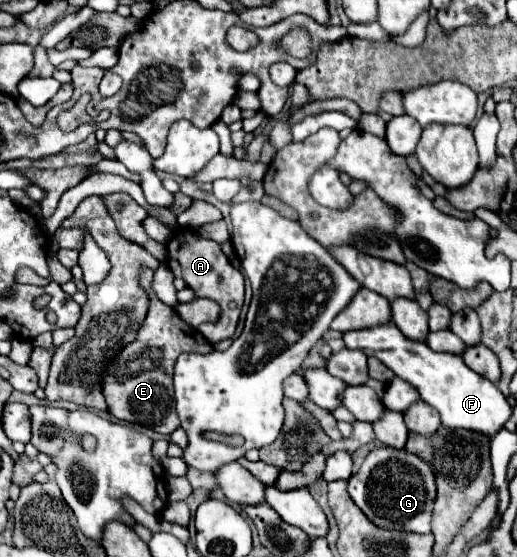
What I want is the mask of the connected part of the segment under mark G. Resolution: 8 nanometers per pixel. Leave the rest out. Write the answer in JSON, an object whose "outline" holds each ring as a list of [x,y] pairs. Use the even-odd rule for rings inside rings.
{"outline":[[[374,448],[360,470],[350,476],[348,492],[354,504],[364,512],[374,526],[384,530],[406,530],[414,534],[430,534],[432,506],[436,498],[434,472],[428,462],[398,448]]]}

